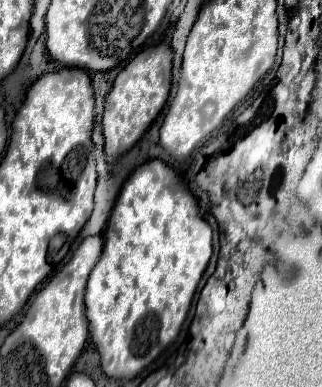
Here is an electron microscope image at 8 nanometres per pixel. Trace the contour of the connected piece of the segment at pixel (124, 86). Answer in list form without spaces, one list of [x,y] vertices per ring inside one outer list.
[[[167,44],[145,48],[115,78],[115,84],[105,98],[103,112],[105,158],[109,162],[131,150],[135,142],[143,136],[143,132],[151,126],[151,122],[157,118],[157,114],[163,110],[171,90],[171,60],[173,52]]]

